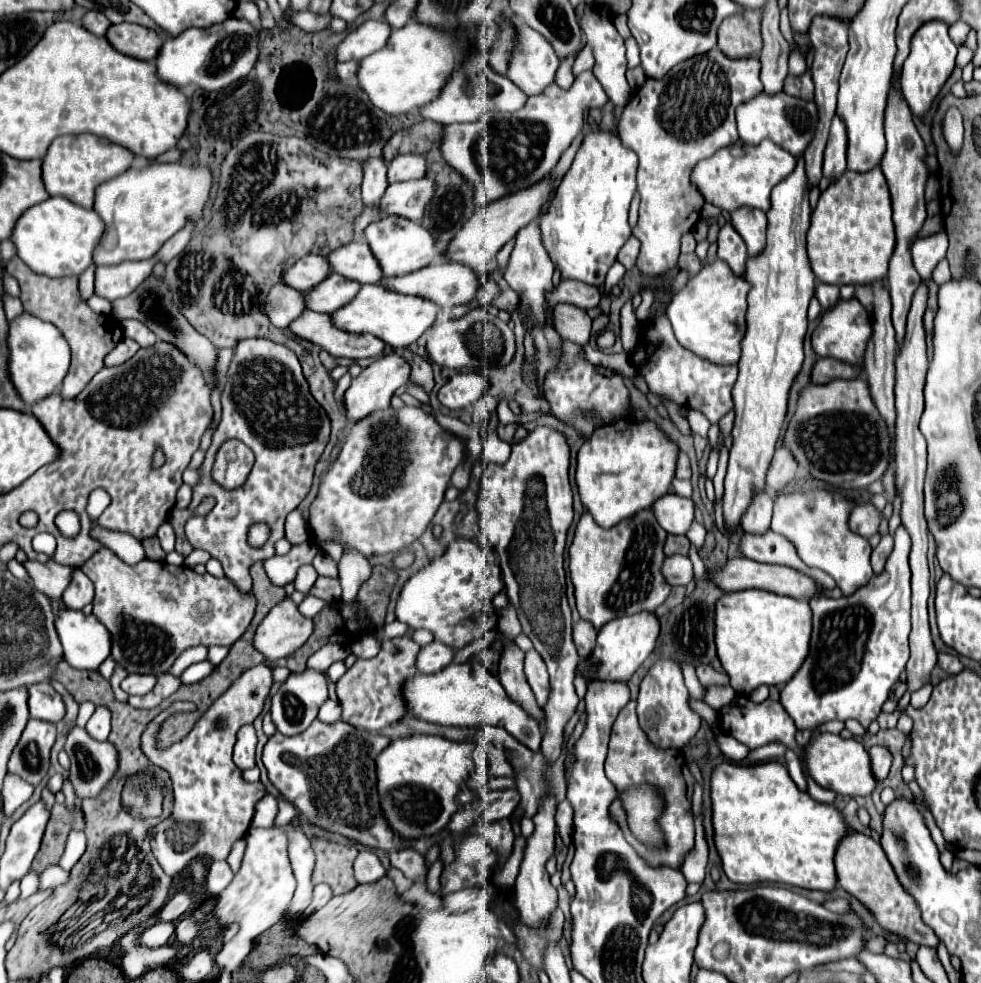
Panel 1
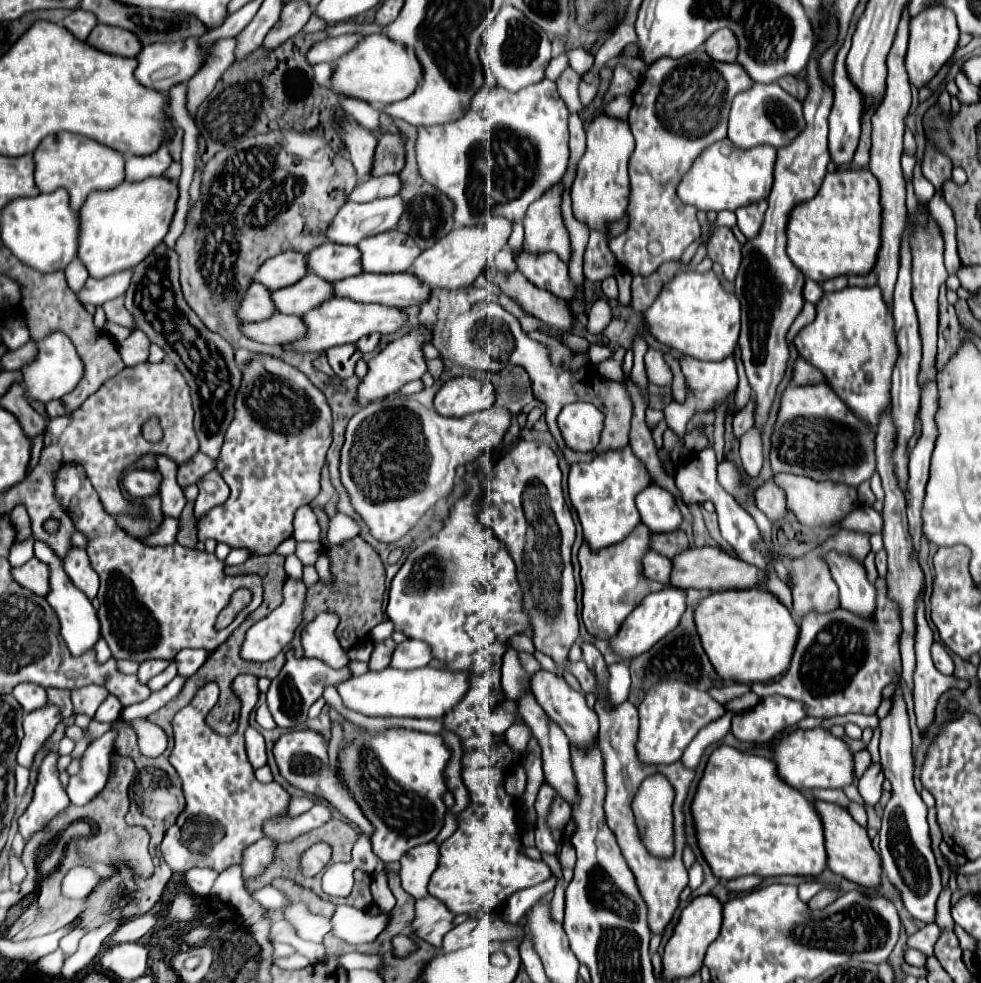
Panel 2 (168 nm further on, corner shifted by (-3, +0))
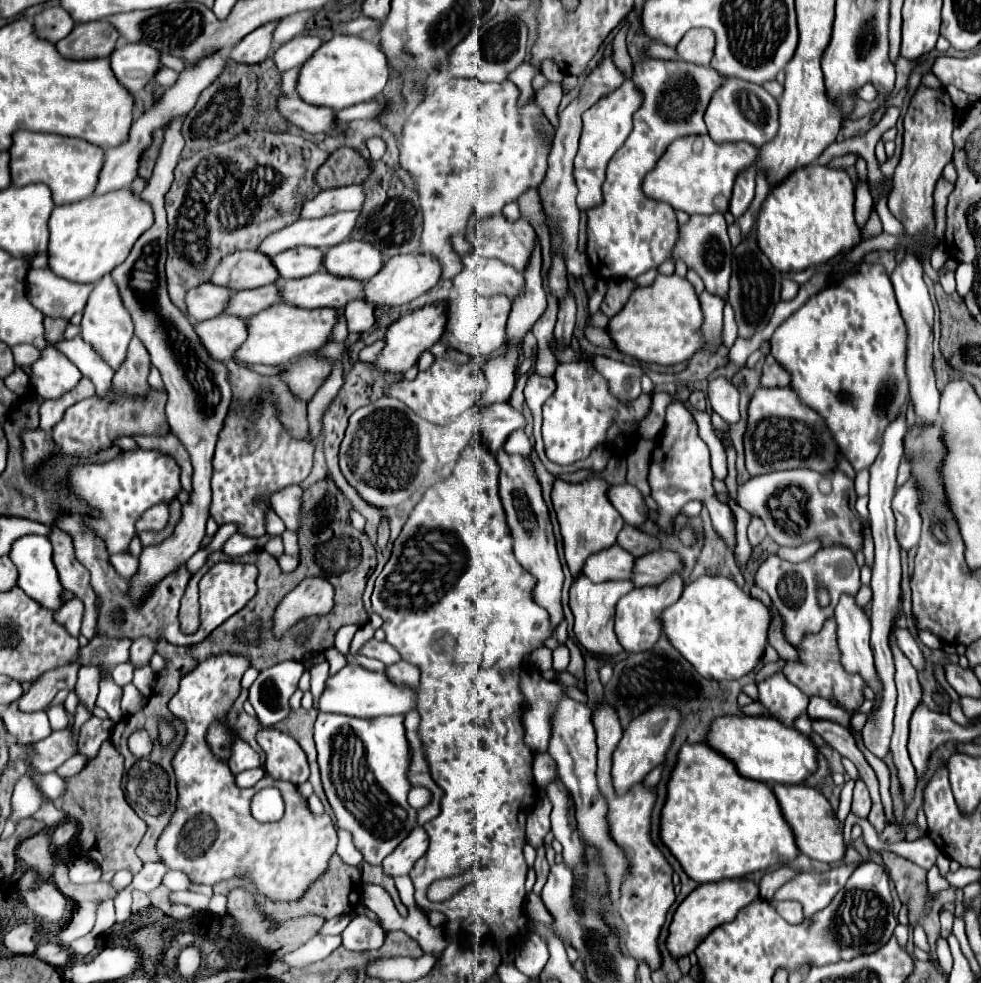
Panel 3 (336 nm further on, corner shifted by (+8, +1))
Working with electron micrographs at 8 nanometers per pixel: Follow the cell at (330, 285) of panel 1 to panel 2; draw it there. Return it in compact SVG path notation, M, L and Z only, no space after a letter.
M308 274L300 282L272 292L272 300L276 302L278 312L296 314L296 316L314 310L316 306L324 304L330 298L334 298L332 282L316 274Z

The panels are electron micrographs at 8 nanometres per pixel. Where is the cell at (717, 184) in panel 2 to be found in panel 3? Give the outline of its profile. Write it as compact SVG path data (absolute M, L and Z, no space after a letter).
M709 135L681 137L667 147L657 165L645 175L641 189L645 197L669 203L687 215L725 213L737 173L755 159L757 147L749 143L713 143Z

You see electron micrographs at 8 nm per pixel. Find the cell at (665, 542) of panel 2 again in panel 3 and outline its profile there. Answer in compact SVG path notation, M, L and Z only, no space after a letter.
M623 525L617 543L621 547L625 547L625 551L629 551L635 557L641 557L645 553L651 553L655 549L659 549L659 539L647 533L641 533L639 529L635 529L633 525Z

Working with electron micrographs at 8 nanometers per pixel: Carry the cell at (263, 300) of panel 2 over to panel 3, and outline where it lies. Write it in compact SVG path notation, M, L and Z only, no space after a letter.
M203 283L189 289L185 295L189 321L199 323L209 317L221 315L221 309L225 309L225 301L229 299L229 293L231 289L221 289L213 283Z

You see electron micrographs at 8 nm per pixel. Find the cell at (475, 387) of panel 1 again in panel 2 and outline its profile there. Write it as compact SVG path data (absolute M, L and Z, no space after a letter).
M452 378L434 398L434 410L442 416L468 416L488 408L490 402L482 396L482 382L476 378Z

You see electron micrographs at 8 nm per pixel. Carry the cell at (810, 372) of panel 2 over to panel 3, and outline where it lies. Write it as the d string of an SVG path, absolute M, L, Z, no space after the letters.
M767 355L763 361L763 373L761 373L761 387L787 387L789 385L789 373L781 369L781 365Z

